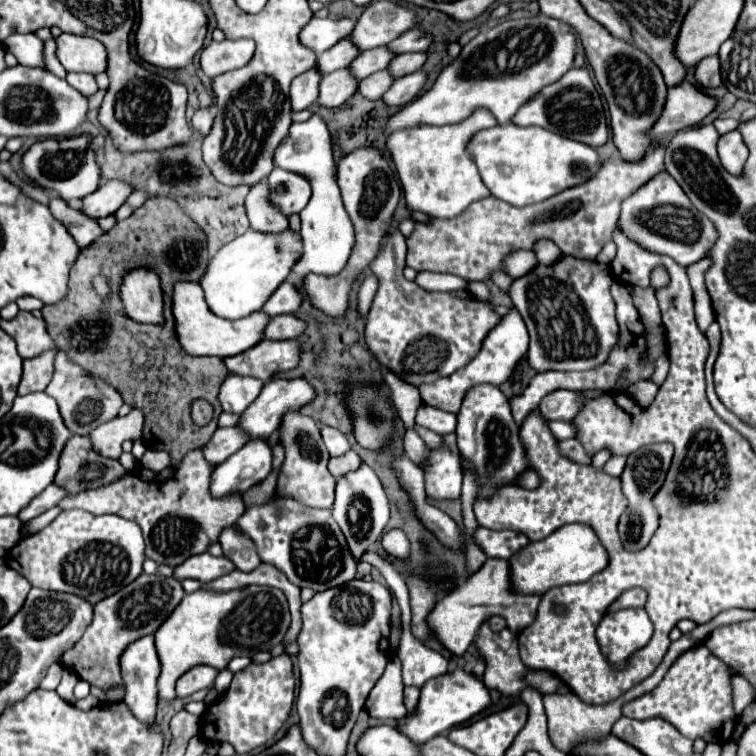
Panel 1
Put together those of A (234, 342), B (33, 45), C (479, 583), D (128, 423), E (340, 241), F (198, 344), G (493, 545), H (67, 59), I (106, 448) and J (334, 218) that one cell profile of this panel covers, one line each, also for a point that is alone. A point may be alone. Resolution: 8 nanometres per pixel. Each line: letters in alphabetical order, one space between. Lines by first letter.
A F
B
C
D I
E J
G
H

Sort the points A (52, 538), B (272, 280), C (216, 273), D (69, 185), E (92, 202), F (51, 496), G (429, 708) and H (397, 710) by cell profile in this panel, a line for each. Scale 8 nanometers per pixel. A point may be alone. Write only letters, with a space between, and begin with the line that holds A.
A
B C
D
E
F
G
H

